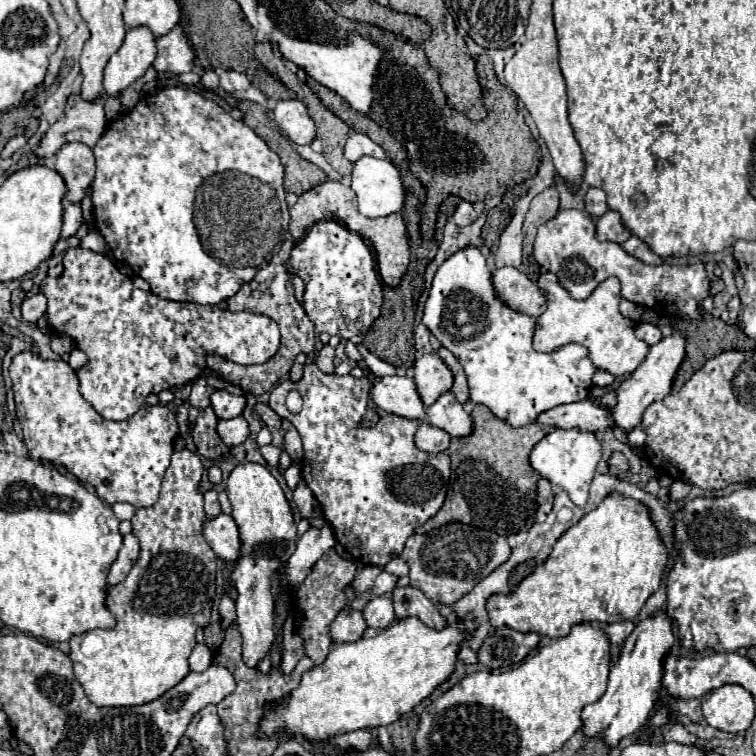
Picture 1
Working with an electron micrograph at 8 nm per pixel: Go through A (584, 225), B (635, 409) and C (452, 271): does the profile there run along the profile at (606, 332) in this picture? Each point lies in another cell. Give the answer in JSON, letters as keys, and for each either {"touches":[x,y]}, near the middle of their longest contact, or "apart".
{"A":{"touches":[591,293]},"B":{"touches":[641,363]},"C":{"touches":[561,347]}}

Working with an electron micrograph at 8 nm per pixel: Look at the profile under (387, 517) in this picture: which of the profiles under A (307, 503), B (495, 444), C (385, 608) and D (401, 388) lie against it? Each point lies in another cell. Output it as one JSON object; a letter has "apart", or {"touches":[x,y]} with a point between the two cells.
{"A":{"touches":[311,491]},"B":{"touches":[445,495]},"C":"apart","D":{"touches":[405,416]}}

